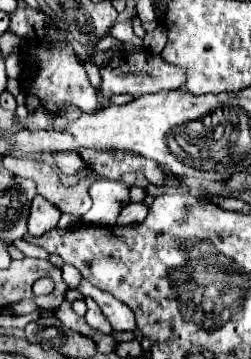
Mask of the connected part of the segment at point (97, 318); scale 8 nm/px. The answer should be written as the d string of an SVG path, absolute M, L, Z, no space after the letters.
M84 297L84 301L86 301L86 305L88 305L88 313L84 316L86 323L88 323L92 329L100 331L100 333L112 335L112 327L108 325L108 321L106 321L104 313L100 311L100 307L96 305L96 301L94 301L92 297Z

